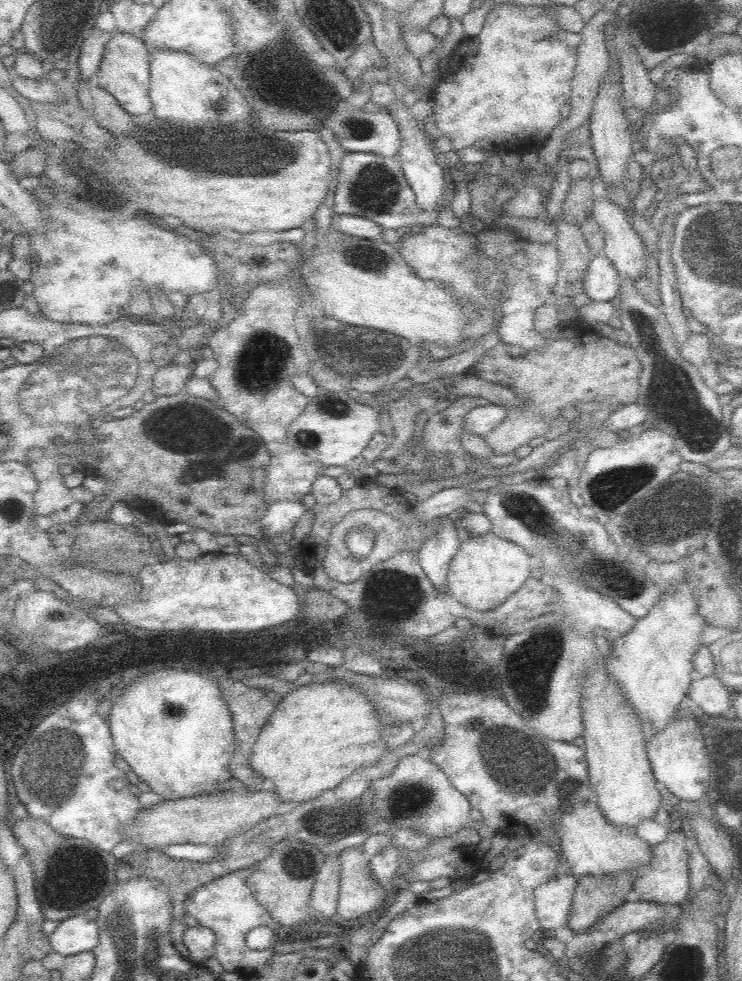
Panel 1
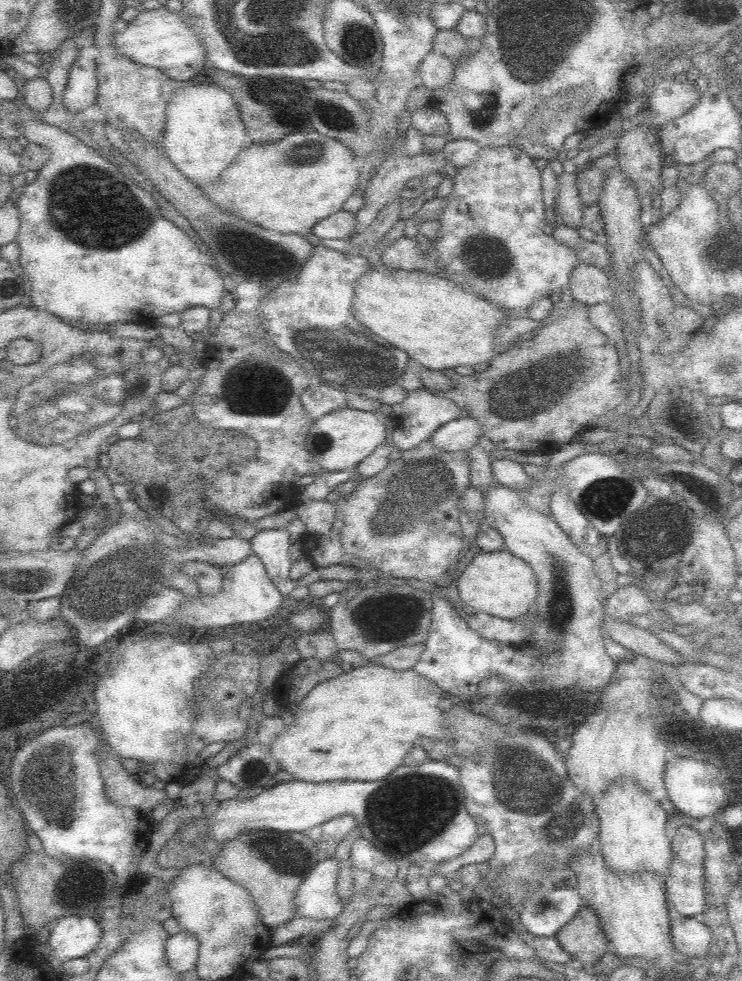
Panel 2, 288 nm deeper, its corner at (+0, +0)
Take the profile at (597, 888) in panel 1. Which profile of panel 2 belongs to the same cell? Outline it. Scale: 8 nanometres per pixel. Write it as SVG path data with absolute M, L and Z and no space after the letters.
M580 906L580 912L576 912L576 916L556 932L556 938L572 956L574 964L596 964L606 952L610 952L610 942L604 934L602 922L588 906Z

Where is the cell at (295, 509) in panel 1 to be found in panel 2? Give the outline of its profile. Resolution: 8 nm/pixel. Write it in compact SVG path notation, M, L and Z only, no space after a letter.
M288 528L260 530L252 538L254 556L264 562L268 578L278 586L284 584L284 582L290 582L290 568L292 568L294 562L290 560L288 550L290 550Z

